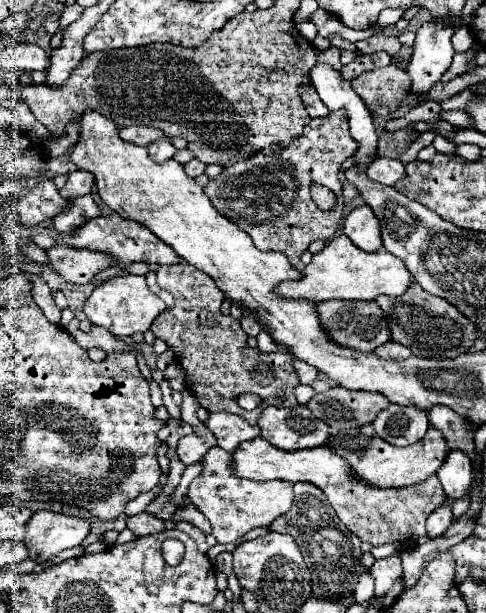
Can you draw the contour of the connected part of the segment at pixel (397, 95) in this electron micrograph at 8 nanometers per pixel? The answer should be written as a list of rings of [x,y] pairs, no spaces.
[[[396,65],[366,71],[350,83],[354,91],[366,99],[370,111],[382,117],[394,111],[406,95],[406,89],[410,89],[410,77],[406,77],[406,71]]]

